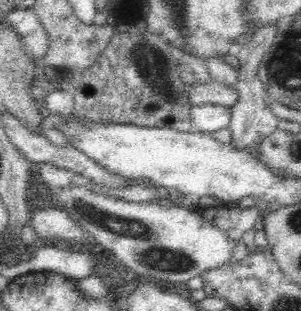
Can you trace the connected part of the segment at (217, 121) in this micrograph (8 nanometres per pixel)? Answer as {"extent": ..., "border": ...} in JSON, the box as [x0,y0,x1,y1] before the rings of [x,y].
{"extent":[189,103,230,133],"border":[[[211,103],[192,105],[189,111],[191,130],[211,133],[230,124],[230,109]]]}

